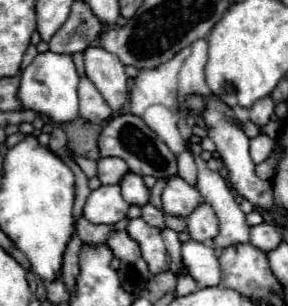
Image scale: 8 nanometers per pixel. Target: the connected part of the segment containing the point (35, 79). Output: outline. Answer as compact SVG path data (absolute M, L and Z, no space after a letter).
M53 51L39 53L33 63L21 73L17 99L21 101L23 109L33 109L41 115L51 117L57 123L67 123L77 117L77 81L79 75L75 71L71 55L61 55Z

